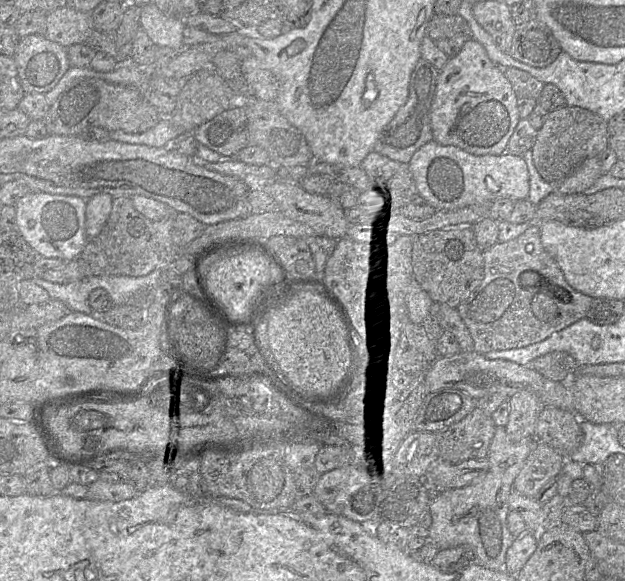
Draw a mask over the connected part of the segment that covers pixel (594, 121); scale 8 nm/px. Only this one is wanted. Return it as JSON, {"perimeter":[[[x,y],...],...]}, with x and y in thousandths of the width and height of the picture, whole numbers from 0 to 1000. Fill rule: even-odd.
{"perimeter":[[[902,181],[877,196],[866,222],[859,225],[851,253],[856,287],[877,315],[893,318],[934,275],[957,270],[973,253],[971,210],[952,194]]]}

